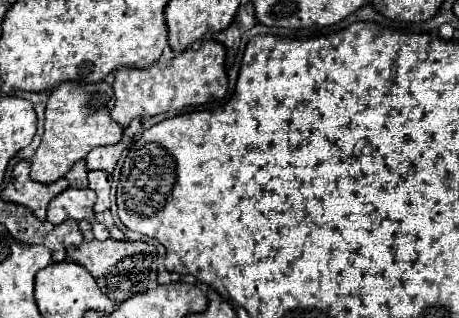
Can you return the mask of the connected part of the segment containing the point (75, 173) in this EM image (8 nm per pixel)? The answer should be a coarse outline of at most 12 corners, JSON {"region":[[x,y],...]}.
{"region":[[77,162],[67,172],[71,188],[87,188],[87,166]]}

